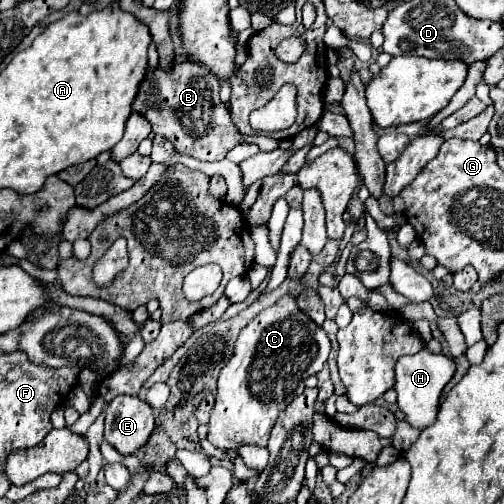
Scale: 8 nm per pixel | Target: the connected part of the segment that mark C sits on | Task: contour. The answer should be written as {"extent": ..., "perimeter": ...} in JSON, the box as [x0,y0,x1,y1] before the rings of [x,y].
{"extent":[208,296,330,450],"perimeter":[[[284,296],[274,306],[262,310],[238,336],[236,350],[230,362],[218,376],[216,404],[212,408],[212,416],[208,422],[208,442],[212,442],[218,450],[238,450],[240,446],[266,446],[270,438],[270,430],[278,418],[278,414],[304,392],[304,380],[322,370],[326,358],[330,354],[330,340],[326,332],[314,324],[304,312],[298,310],[294,296]]]}

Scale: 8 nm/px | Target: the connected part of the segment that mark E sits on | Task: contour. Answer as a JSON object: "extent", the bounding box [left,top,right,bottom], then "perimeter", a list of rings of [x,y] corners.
{"extent":[104,396,154,456],"perimeter":[[[116,396],[106,406],[104,438],[122,456],[136,454],[146,446],[154,430],[152,408],[136,396]]]}

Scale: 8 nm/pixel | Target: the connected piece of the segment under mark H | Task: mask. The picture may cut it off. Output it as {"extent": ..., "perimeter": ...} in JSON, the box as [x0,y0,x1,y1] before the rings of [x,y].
{"extent":[394,348,454,430],"perimeter":[[[422,348],[420,352],[416,352],[412,356],[402,356],[396,362],[394,390],[398,392],[398,408],[406,414],[406,422],[410,426],[422,430],[436,420],[440,392],[450,382],[452,376],[454,376],[454,360],[444,354],[434,354],[428,348]]]}

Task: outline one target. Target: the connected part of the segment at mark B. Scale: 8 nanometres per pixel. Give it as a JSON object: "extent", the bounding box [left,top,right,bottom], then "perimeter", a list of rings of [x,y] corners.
{"extent":[132,60,280,160],"perimeter":[[[174,60],[170,72],[160,66],[148,66],[146,76],[142,78],[132,102],[132,110],[152,124],[154,134],[168,138],[178,152],[188,154],[196,160],[222,160],[240,142],[255,143],[264,152],[271,152],[280,144],[280,140],[268,136],[240,136],[230,120],[230,112],[224,108],[218,96],[216,76],[202,68],[202,64],[188,60]]]}

